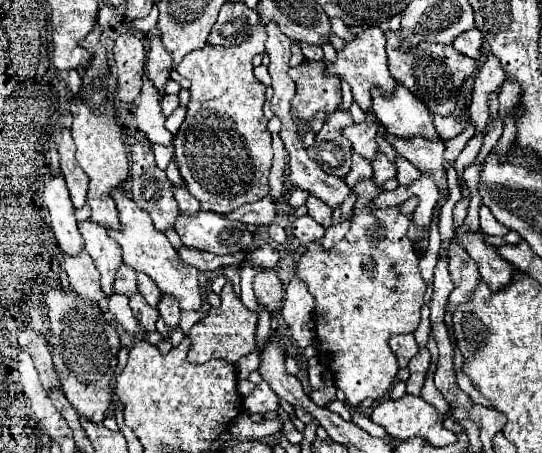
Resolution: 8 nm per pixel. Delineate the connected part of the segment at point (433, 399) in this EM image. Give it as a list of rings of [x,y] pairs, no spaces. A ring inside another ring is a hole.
[[[427,376],[425,378],[421,390],[421,398],[436,407],[441,415],[447,416],[449,406],[442,394],[436,389],[432,376]]]

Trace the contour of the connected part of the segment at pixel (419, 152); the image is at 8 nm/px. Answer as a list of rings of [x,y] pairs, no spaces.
[[[384,134],[386,140],[396,148],[400,156],[404,156],[408,162],[412,162],[422,174],[430,174],[442,194],[442,200],[448,200],[450,190],[448,190],[448,178],[442,166],[442,154],[444,154],[444,142],[430,142],[426,138],[412,138],[412,140],[402,140],[402,138],[392,138],[390,134]]]

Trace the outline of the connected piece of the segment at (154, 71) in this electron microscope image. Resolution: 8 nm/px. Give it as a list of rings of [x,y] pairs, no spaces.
[[[152,38],[146,58],[146,76],[152,80],[156,90],[160,90],[160,94],[164,92],[164,84],[170,78],[172,70],[170,66],[172,66],[172,56],[164,50],[160,38]]]

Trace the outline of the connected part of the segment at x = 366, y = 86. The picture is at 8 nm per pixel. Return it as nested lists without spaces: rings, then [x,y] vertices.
[[[374,26],[374,28],[366,28],[362,34],[356,36],[356,40],[346,42],[344,50],[338,52],[338,60],[334,64],[326,64],[326,72],[328,74],[336,74],[340,78],[344,78],[354,94],[354,102],[358,102],[358,106],[364,112],[372,110],[372,88],[382,90],[386,96],[390,96],[396,90],[396,80],[390,76],[388,72],[388,64],[386,64],[386,42],[384,42],[384,30]]]

